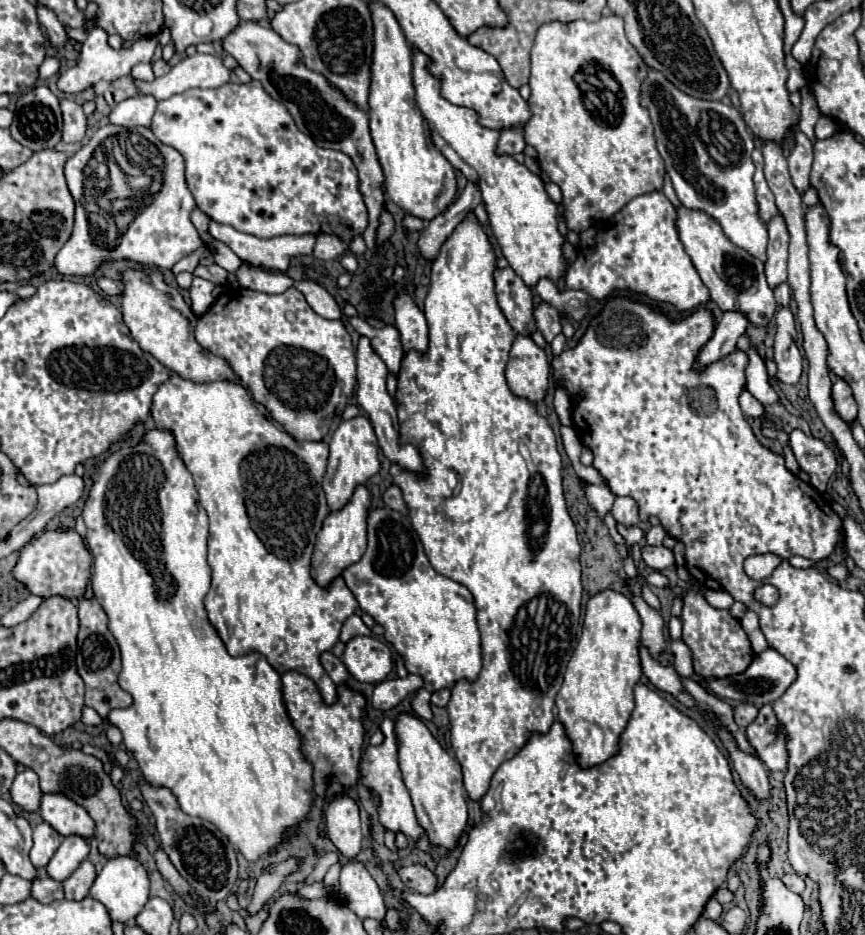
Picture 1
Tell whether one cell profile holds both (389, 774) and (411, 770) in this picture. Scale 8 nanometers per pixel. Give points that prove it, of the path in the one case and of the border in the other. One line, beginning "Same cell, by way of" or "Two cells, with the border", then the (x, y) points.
Two cells, with the border (393, 718), (398, 747), (398, 764), (402, 773), (402, 780), (410, 793), (416, 818), (420, 826), (426, 831), (426, 838)

